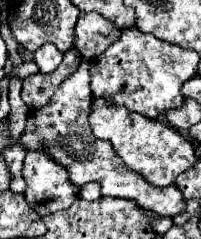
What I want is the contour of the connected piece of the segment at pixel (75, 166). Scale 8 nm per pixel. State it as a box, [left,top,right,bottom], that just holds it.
[20,61,184,217]

